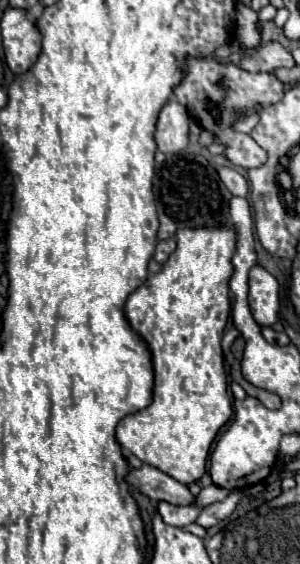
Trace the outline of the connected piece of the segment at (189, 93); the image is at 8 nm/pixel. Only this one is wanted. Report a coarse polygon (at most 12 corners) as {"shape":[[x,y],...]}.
{"shape":[[188,57],[174,97],[244,169],[266,151],[234,121],[284,97],[274,73]]}

